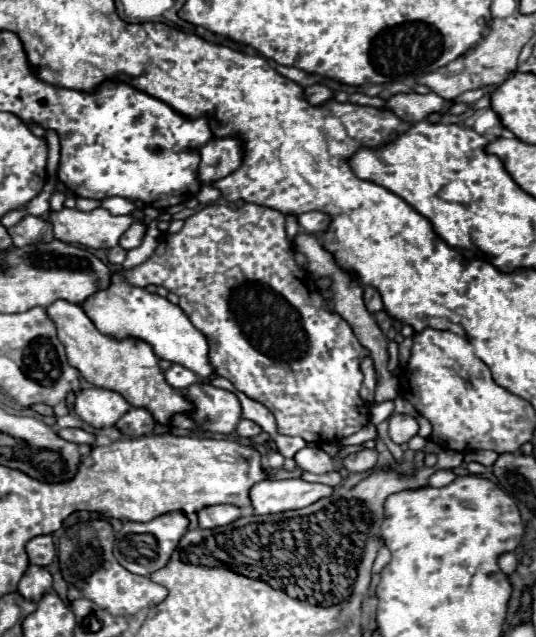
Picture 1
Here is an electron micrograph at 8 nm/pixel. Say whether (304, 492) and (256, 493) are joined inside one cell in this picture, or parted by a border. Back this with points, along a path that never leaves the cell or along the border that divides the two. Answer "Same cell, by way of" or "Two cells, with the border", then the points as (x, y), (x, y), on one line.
Same cell, by way of (280, 490)

